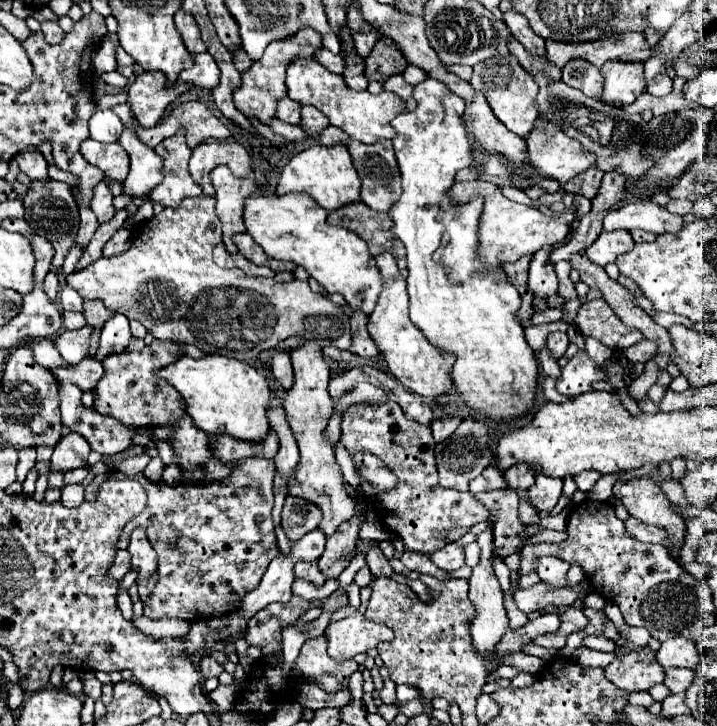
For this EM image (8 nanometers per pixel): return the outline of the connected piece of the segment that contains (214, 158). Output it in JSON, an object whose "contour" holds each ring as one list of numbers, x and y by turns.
{"contour":[[239,142,199,144,193,150,193,156,191,156,191,162,189,162,189,172,195,178,195,182,207,184,209,172,219,164,229,166,231,172,239,178,247,178,247,176,253,174,251,156]]}

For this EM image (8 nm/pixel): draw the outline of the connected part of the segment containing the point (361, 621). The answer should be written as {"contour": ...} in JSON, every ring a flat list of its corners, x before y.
{"contour":[[359,610,327,626,325,630,329,654,335,660,353,658,355,654,375,648,383,640,391,640,393,632,377,622,371,622]]}

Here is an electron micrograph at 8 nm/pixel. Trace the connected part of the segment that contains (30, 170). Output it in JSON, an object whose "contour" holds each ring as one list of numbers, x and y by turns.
{"contour":[[27,148,21,154,15,156,15,160,19,162,21,172,25,172,31,180,49,180,47,174,47,162,43,158,43,154,37,148]]}

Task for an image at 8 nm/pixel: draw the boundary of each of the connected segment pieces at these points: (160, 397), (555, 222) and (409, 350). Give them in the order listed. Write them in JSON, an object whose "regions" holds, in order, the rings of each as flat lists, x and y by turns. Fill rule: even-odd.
{"regions":[[[153,340,151,346,145,346,141,352,121,352,109,354,103,360,105,376,97,384,97,400,95,410,99,414,107,414,117,418,127,426,165,426,175,424,179,418,187,414,187,406,175,388,169,382,159,378,159,370,167,364,177,362,177,358,185,356,175,342,159,342]],[[473,180,473,182,455,182,453,190,449,190,451,198,455,202,465,202,473,194,483,194,485,204,483,204,483,214,481,214,481,224,479,224,479,256,483,258,485,264,495,264,495,262,517,262,525,254,535,254,545,246,559,246,567,236,571,234,571,224,575,218,575,206,565,210,559,216,551,216,549,212,543,212,541,208,535,206,523,206,517,202,511,202,507,196,503,196,501,188,483,182,483,180]],[[383,252,377,258,377,268,383,278,383,292,379,294,377,306,373,314,369,316,369,336,375,340,377,348,383,352,387,360,389,372,409,390,421,396,441,396,451,390,451,366,453,358,451,354,443,354,431,342,425,338,425,334,411,322,409,318,409,294,405,288,405,276,397,268,397,260,391,256,391,252]]]}

